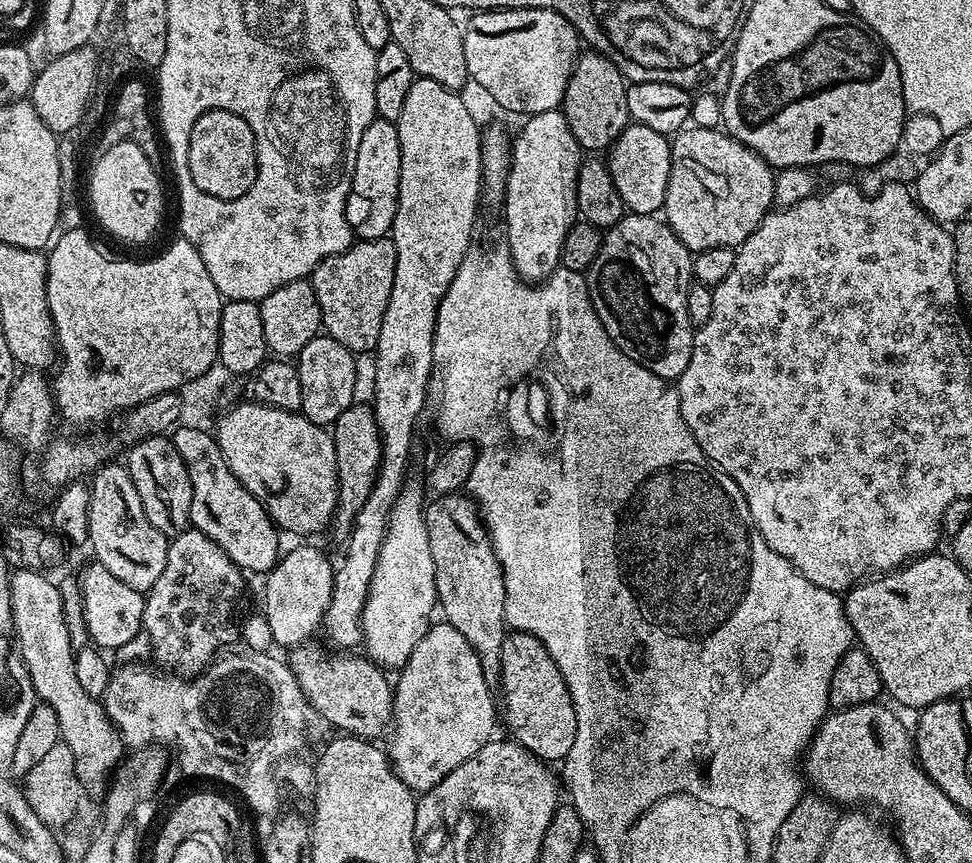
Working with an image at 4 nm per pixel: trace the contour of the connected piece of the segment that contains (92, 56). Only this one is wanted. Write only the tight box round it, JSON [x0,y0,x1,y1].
[30,46,98,134]

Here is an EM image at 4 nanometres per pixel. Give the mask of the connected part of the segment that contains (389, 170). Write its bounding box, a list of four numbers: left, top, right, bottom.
[346,120,402,240]

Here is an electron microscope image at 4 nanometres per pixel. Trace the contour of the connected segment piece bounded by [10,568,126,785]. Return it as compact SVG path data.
M17 568L11 573L11 631L16 632L14 644L30 674L37 701L50 705L54 714L58 714L60 738L62 743L70 746L70 754L74 754L74 770L78 778L85 785L104 784L120 764L126 745L120 731L106 714L103 703L86 694L78 682L76 652L70 642L70 634L66 634L66 622L62 619L60 589L43 575L47 576L34 568Z

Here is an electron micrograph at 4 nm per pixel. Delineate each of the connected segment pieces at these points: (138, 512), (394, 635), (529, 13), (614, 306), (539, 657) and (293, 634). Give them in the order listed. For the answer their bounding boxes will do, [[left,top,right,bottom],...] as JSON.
[[88,463,169,594],[360,479,438,670],[463,8,582,117],[586,214,694,382],[498,631,576,762],[262,542,334,650]]

